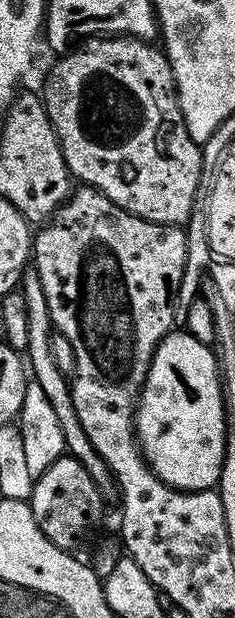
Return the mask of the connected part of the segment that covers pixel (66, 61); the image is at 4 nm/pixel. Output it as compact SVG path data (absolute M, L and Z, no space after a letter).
M92 36L82 43L84 44L81 47L76 46L71 52L56 58L59 60L56 61L51 76L46 79L43 91L41 90L46 112L51 118L51 123L55 127L59 144L62 147L66 167L80 184L95 187L105 193L115 205L125 209L126 212L133 213L143 220L153 221L155 224L184 226L190 220L191 211L195 206L195 197L203 177L205 161L200 144L195 143L189 137L188 127L184 123L184 115L178 106L175 85L149 85L149 79L133 79L133 65L117 65L117 47L119 45L105 45L105 36Z

